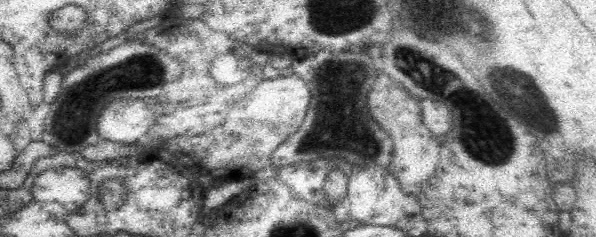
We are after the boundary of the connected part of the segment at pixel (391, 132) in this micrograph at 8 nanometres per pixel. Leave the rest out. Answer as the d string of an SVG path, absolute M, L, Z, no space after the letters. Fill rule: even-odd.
M387 82L381 88L372 89L368 93L368 111L374 117L382 131L393 139L393 154L387 170L400 182L401 188L406 195L418 196L422 191L422 185L428 181L426 171L432 165L430 177L434 177L434 169L438 165L438 153L440 153L440 141L424 125L420 97L408 93L404 86L396 82ZM432 161L432 163L430 163Z

